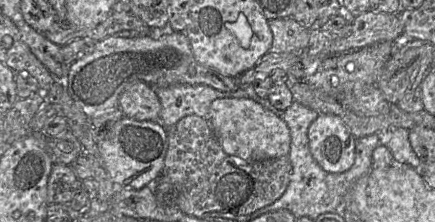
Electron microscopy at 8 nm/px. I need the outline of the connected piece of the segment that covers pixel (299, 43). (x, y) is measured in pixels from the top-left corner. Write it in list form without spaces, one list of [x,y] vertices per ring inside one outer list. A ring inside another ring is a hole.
[[[293,17],[270,20],[269,27],[273,35],[270,53],[290,53],[306,50],[310,30],[300,25]]]

